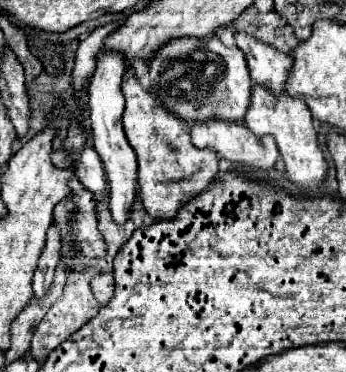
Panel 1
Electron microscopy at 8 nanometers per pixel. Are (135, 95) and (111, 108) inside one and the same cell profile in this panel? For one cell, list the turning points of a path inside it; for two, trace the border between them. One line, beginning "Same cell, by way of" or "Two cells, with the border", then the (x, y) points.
Two cells, with the border (127, 76), (122, 83), (122, 93), (125, 97), (122, 121), (128, 143), (136, 152), (139, 183)

